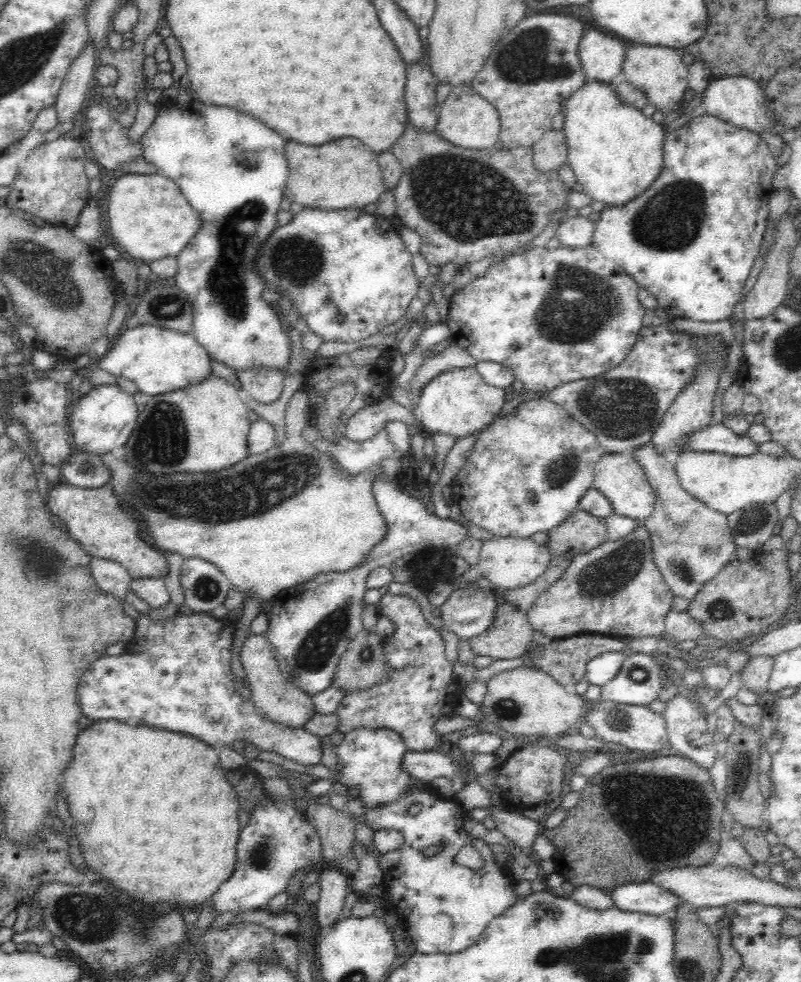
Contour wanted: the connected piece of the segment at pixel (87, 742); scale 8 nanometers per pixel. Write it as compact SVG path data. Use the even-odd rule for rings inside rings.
M98 720L76 735L73 747L72 762L63 770L62 792L66 804L72 812L72 818L76 820L78 840L82 848L82 856L88 862L88 866L100 874L106 876L106 880L128 892L132 900L144 900L146 904L152 902L166 902L170 906L182 906L191 909L202 907L213 897L219 886L230 878L234 864L236 864L236 844L240 835L240 822L237 820L240 802L236 796L234 787L228 782L224 770L219 764L219 754L212 746L190 737L190 735L168 732L162 728L149 728L148 726L130 726L129 723L116 720Z

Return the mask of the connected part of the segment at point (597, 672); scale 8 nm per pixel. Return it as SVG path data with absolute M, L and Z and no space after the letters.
M620 648L603 652L588 660L584 676L586 676L589 684L598 687L607 684L609 680L612 680L618 674L624 656L625 650Z

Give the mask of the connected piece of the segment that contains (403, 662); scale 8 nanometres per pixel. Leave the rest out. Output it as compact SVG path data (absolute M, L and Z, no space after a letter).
M392 594L392 596L382 597L379 604L382 604L382 606L378 605L379 614L387 616L394 623L394 632L384 637L382 648L391 673L384 684L364 689L364 692L345 694L335 713L339 721L337 732L346 734L356 728L386 728L400 735L408 751L432 751L442 742L442 735L434 732L434 724L442 716L452 717L456 714L463 687L454 680L453 665L446 659L442 635L426 620L415 598L409 594Z

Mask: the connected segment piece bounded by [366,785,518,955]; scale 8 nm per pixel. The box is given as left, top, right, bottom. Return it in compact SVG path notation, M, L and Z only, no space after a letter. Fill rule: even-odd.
M416 786L410 788L404 796L400 796L392 802L378 804L376 808L370 808L366 813L366 823L371 829L385 828L400 832L404 839L404 844L398 848L401 854L400 862L383 873L381 892L386 892L391 896L391 900L397 903L396 914L405 921L407 932L411 941L415 944L418 952L422 954L442 953L444 955L462 952L474 944L488 923L497 916L500 916L510 904L516 902L516 892L514 884L516 880L506 874L501 858L496 857L490 851L490 845L480 838L472 838L464 829L464 819L466 813L454 799L439 796L424 791L424 787ZM419 802L421 811L415 815L410 815L408 806ZM432 844L444 844L444 848L434 856L426 856L422 852L427 846ZM462 846L475 846L484 863L480 869L470 869L454 861L454 857Z

